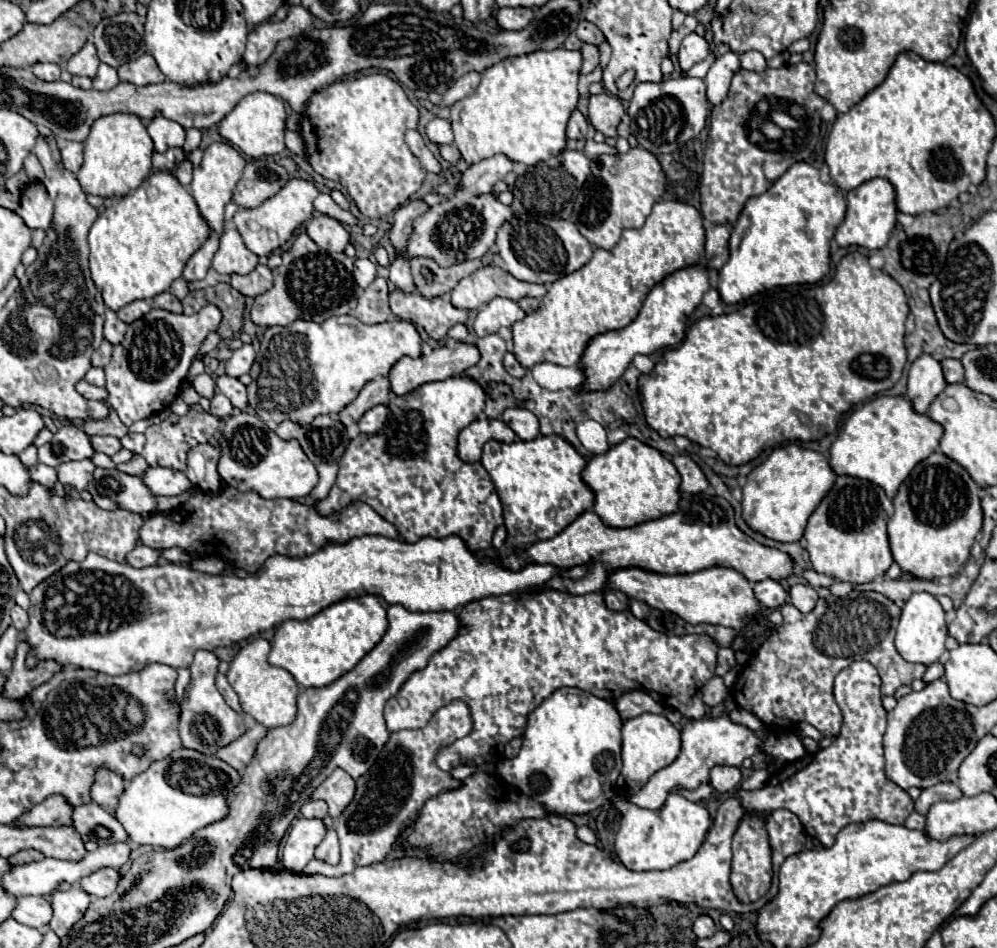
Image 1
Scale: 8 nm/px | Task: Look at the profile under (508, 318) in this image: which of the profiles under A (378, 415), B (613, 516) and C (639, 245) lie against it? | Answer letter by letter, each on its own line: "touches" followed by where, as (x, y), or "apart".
A: apart
B: apart
C: touches (517, 321)

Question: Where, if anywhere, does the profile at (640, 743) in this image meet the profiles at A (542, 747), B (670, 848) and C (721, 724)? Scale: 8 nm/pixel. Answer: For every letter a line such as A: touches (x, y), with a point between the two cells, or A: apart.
A: touches (621, 757)
B: touches (620, 796)
C: touches (661, 767)

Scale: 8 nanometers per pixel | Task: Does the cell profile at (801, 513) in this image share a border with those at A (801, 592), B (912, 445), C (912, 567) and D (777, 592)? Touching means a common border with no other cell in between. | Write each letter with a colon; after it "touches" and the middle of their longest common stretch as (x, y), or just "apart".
A: apart
B: touches (830, 466)
C: apart
D: apart

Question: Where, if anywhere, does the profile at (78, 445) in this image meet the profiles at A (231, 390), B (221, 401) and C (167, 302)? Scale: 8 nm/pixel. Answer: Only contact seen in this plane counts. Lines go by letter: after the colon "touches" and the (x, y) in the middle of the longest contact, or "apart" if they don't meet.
A: apart
B: apart
C: apart

